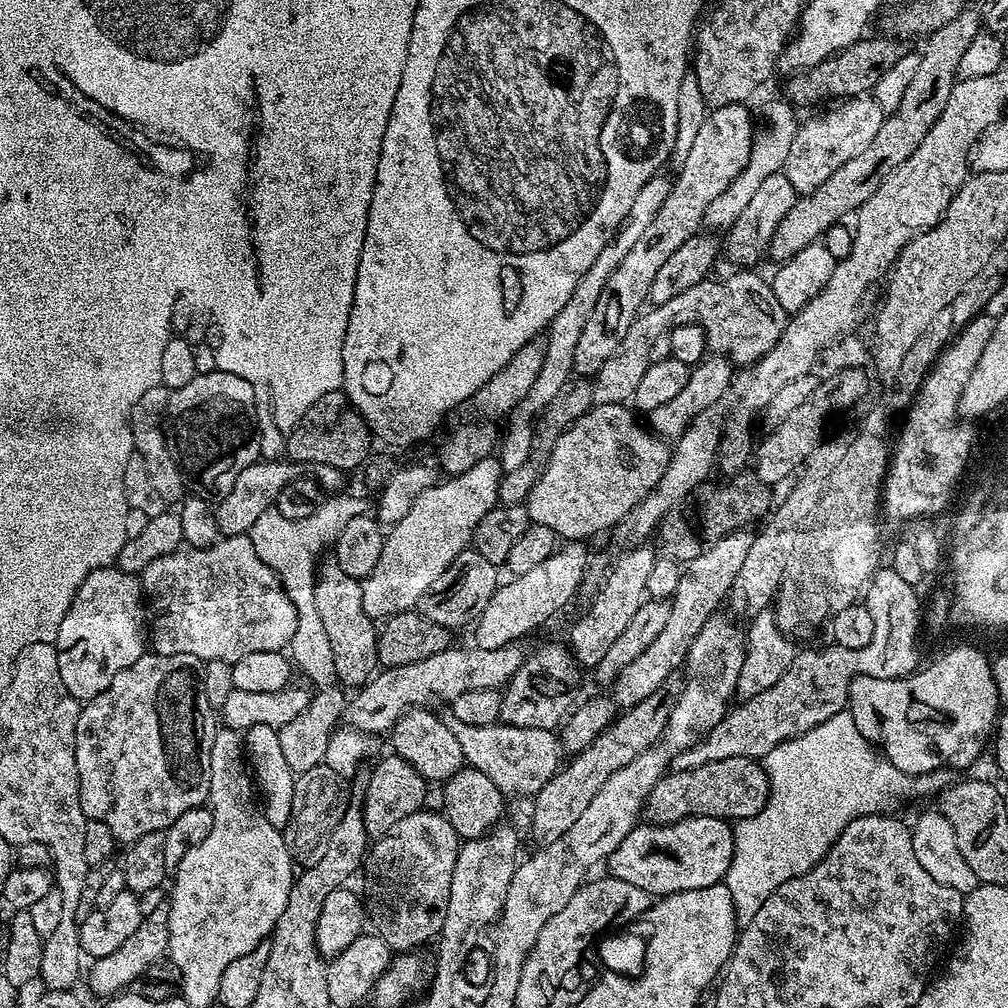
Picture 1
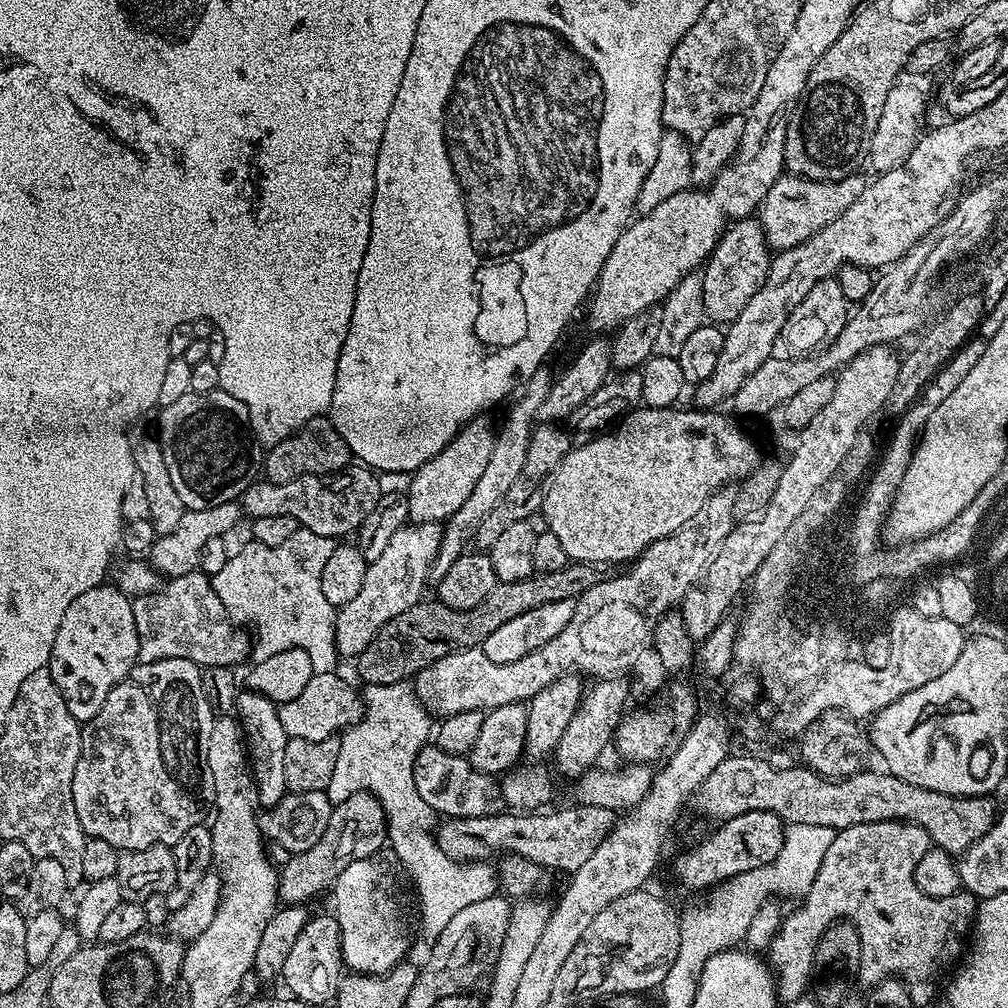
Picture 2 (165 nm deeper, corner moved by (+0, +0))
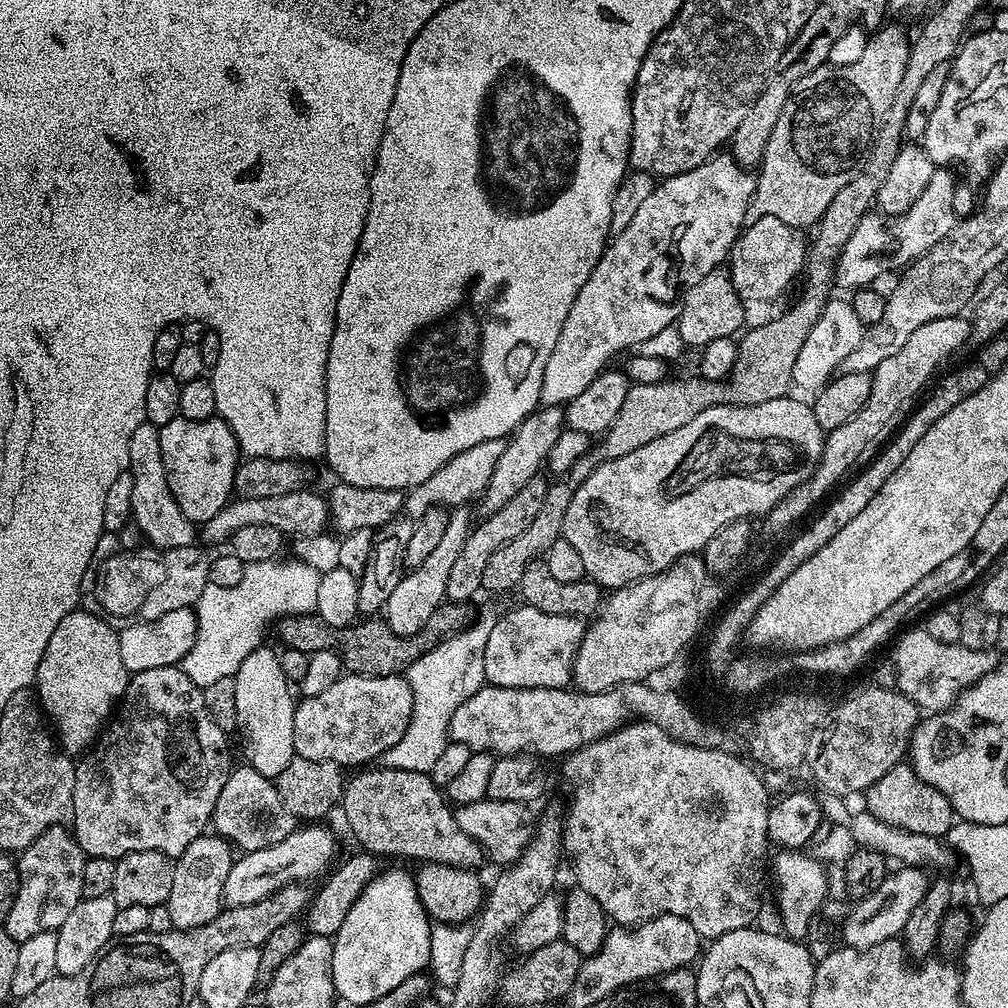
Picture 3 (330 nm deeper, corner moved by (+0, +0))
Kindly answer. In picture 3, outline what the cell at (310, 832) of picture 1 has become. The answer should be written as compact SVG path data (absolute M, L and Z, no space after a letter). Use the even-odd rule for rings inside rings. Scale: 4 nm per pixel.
M236 766L226 778L226 786L222 786L222 794L218 794L218 802L212 811L211 827L215 835L231 842L241 853L246 853L262 850L266 846L274 846L274 842L282 842L282 838L296 831L298 821L290 814L290 810L286 810L286 806L282 806L282 798L278 798L276 785L269 777L258 774L258 770L253 768Z

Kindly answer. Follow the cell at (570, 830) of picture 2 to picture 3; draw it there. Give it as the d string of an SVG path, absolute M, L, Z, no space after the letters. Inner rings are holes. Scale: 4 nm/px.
M372 766L353 776L356 777L344 786L342 809L348 828L363 851L377 858L401 856L404 860L469 870L485 863L484 849L459 829L453 805L429 773Z

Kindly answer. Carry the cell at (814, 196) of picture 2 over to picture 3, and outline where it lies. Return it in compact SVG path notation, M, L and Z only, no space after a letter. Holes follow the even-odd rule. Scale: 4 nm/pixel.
M768 222L763 228L760 224L749 223L741 231L740 236L734 242L731 253L726 261L726 269L732 277L734 290L741 301L748 300L776 300L792 284L792 279L801 275L806 259L805 241L800 241L795 231L787 226L781 226L775 222Z

